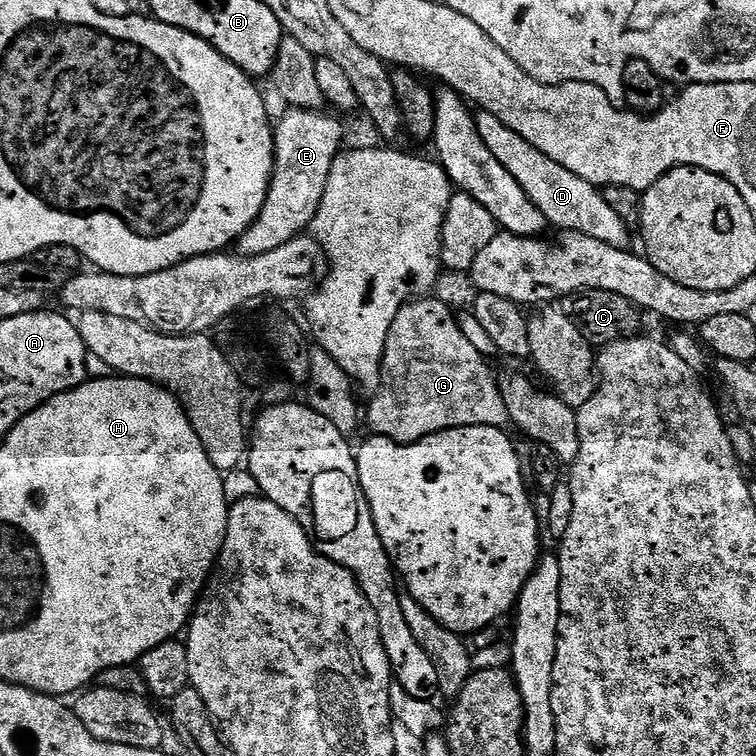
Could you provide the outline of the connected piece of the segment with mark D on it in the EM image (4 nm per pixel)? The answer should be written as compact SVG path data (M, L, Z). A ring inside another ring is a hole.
M477 111L474 117L476 129L486 150L490 150L490 154L498 158L498 162L506 168L514 182L518 182L518 186L526 190L530 202L534 202L534 206L542 210L553 229L556 227L556 230L565 232L590 234L590 238L598 238L598 242L606 242L615 248L629 247L629 225L618 214L614 214L614 210L610 210L603 191L597 185L578 178L578 174L570 174L566 166L558 166L558 162L546 158L546 154L530 146L526 138L514 134L514 130L498 122L494 114Z

